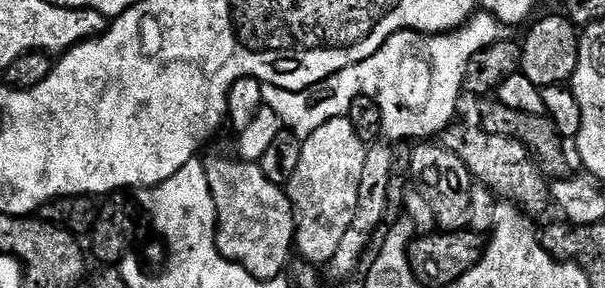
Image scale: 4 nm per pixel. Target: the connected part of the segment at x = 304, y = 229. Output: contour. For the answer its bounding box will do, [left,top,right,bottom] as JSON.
[288,116,367,265]

